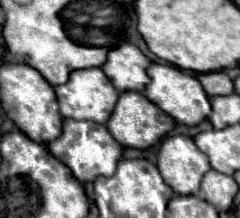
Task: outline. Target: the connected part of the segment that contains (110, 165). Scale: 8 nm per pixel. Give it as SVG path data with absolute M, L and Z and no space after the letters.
M64 119L62 135L56 141L50 141L46 147L58 161L70 167L70 171L80 183L94 181L96 177L112 177L112 173L116 171L116 163L122 157L122 145L114 141L106 125L96 125L94 121Z

